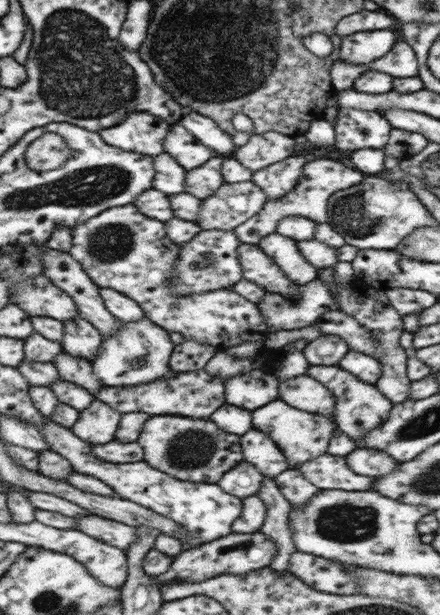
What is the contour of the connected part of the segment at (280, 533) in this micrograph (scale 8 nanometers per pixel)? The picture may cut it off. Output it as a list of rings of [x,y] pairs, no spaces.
[[[263,477],[257,496],[267,505],[266,517],[260,532],[268,536],[277,547],[277,554],[268,567],[279,574],[290,574],[288,560],[297,551],[292,534],[288,527],[290,520],[291,503],[282,495],[274,479]]]

